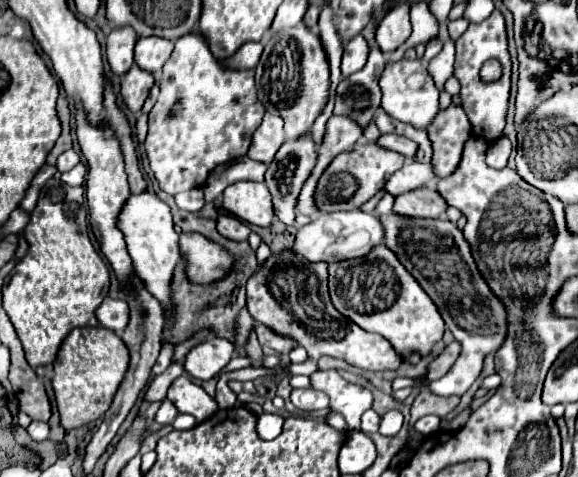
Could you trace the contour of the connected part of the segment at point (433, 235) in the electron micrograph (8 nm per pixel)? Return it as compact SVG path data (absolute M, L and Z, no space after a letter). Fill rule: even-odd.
M390 212L388 216L380 216L380 222L384 226L384 244L396 252L406 270L412 270L412 276L416 276L424 292L436 302L446 326L462 346L454 366L442 378L434 380L430 390L438 396L462 396L484 368L484 358L504 344L504 334L508 334L504 304L488 290L466 238L450 220L400 218L400 214Z

